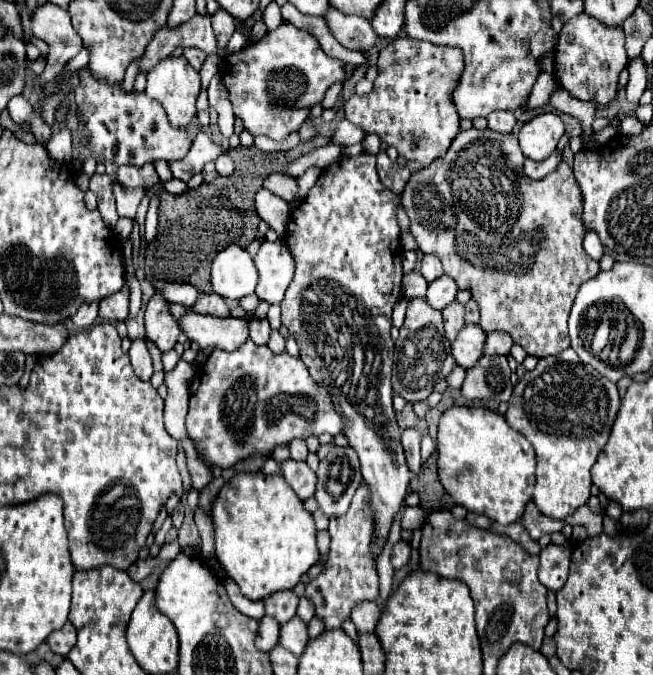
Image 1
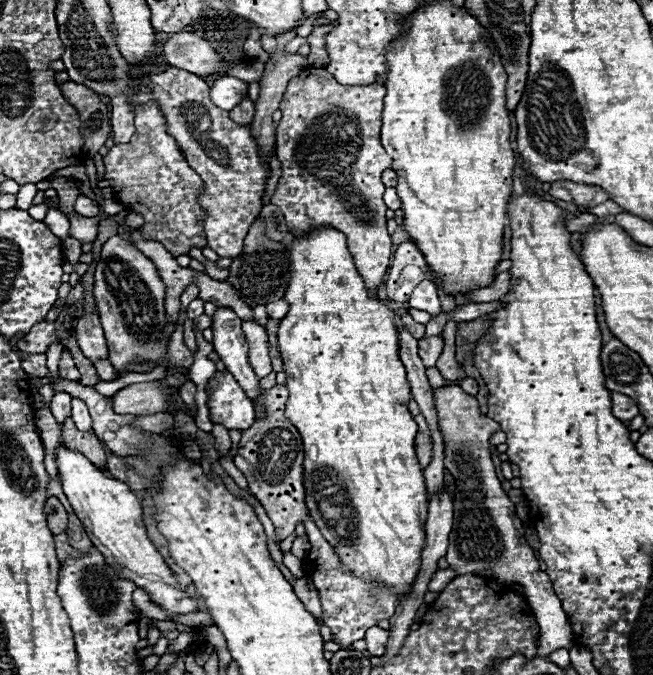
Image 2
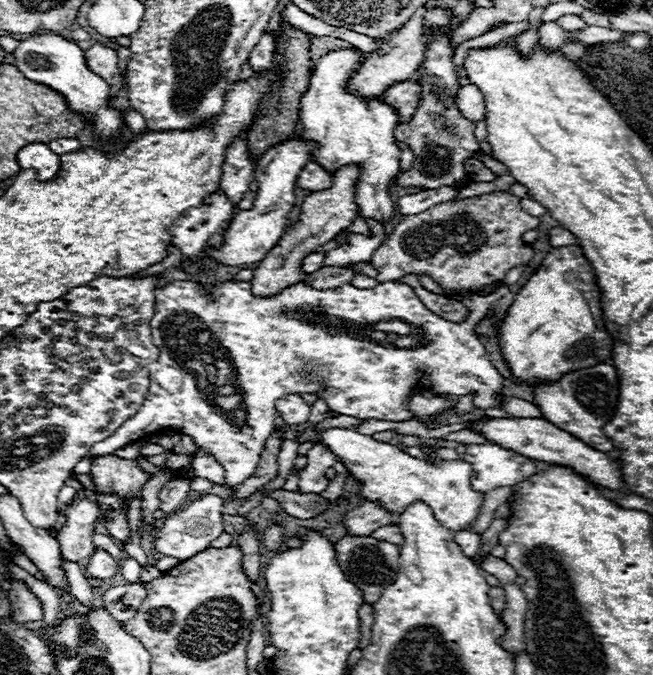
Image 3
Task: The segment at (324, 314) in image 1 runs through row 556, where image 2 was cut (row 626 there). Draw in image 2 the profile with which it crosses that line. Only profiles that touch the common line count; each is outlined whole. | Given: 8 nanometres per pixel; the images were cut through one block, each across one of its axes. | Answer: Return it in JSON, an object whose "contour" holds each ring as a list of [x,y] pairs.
{"contour":[[[374,626],[366,630],[366,644],[368,644],[368,654],[370,656],[382,656],[386,652],[386,642],[388,642],[388,632]]]}

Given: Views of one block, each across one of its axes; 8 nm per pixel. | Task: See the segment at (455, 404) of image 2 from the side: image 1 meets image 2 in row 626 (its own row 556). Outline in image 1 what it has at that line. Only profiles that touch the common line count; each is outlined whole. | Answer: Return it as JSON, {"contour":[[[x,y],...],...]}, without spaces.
{"contour":[[[548,544],[540,552],[540,568],[538,580],[552,592],[558,592],[569,574],[572,548],[556,544]]]}

